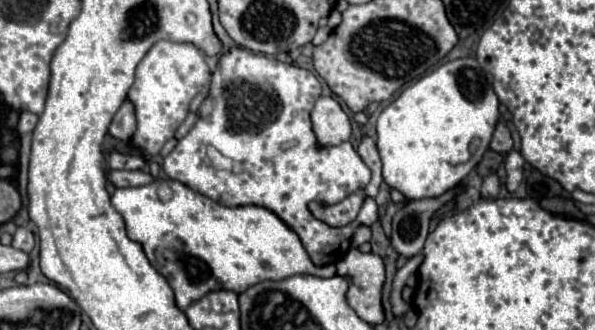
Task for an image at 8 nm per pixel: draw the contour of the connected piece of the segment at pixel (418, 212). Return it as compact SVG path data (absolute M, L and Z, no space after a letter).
M450 190L440 198L424 198L424 200L406 200L404 206L396 212L392 220L392 246L400 256L412 258L420 254L424 240L428 236L428 222L432 214L454 198L458 190Z

